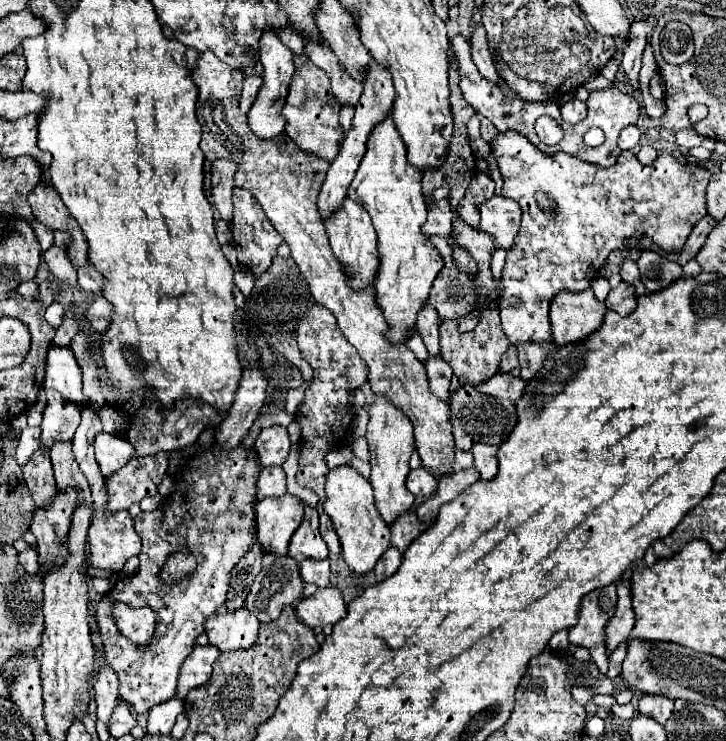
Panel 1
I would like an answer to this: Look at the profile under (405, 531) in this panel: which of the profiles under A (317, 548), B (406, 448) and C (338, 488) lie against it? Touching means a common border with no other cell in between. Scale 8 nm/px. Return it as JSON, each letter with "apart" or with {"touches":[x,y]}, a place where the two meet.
{"A":"apart","B":{"touches":[400,514]},"C":{"touches":[390,536]}}

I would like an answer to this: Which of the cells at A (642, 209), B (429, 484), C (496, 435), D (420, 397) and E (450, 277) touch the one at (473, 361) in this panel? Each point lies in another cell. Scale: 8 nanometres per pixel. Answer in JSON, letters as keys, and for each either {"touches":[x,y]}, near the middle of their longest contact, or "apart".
{"A":{"touches":[502,326]},"B":"apart","C":{"touches":[469,384]},"D":"apart","E":{"touches":[450,319]}}

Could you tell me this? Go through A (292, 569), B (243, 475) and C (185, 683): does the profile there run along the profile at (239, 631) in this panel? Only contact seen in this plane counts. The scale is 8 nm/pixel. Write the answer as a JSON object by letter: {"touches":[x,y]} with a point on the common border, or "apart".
{"A":{"touches":[253,614]},"B":{"touches":[206,619]},"C":{"touches":[214,647]}}

